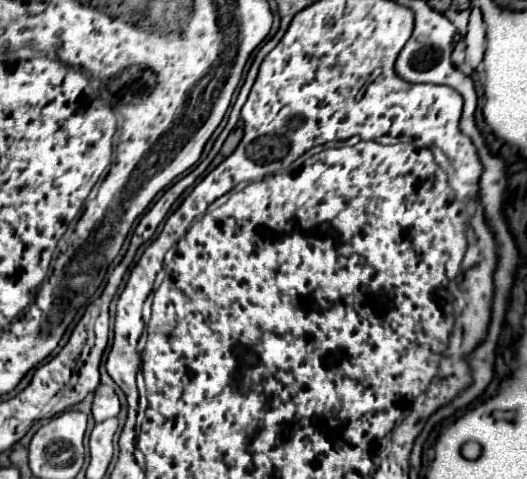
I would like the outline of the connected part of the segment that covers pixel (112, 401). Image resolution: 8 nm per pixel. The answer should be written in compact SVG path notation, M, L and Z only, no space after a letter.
M100 385L94 393L94 403L92 403L92 415L96 423L102 423L110 417L116 417L120 413L120 401L118 395L114 393L112 387Z

